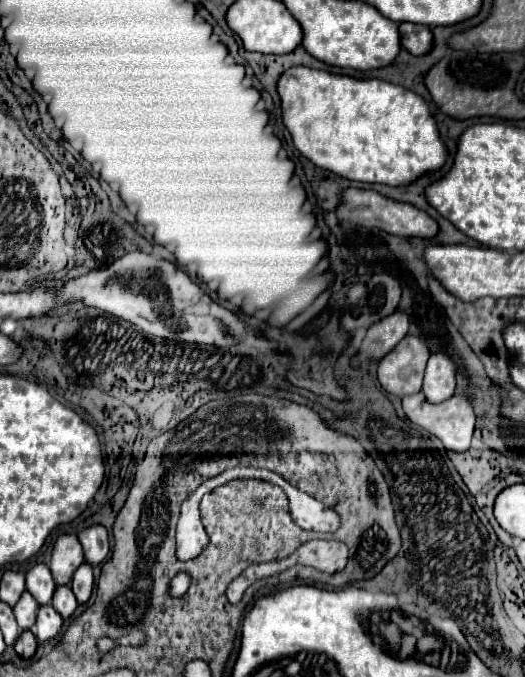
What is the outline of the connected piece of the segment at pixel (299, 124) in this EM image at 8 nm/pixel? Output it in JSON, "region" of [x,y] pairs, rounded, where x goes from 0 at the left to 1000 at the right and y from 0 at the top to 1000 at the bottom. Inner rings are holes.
{"region":[[[558,99],[531,117],[528,134],[539,155],[539,182],[550,191],[562,217],[604,247],[642,256],[665,267],[726,270],[726,273],[783,273],[813,256],[836,253],[851,238],[851,217],[840,208],[829,173],[810,146],[764,126],[726,117],[672,117],[634,111],[589,99]]]}

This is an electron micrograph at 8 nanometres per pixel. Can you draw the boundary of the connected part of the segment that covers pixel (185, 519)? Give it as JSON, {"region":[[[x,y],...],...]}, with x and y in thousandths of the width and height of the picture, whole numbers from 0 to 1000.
{"region":[[[349,743],[337,775],[337,826],[371,826],[398,805],[398,790],[379,767],[379,743]]]}

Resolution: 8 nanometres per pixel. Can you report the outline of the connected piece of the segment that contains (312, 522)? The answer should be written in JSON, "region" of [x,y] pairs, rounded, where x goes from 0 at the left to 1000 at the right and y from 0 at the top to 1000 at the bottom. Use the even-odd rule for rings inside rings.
{"region":[[[585,728],[573,731],[547,731],[554,767],[585,781],[585,784],[611,784],[611,787],[638,787],[646,781],[646,761],[596,737]]]}

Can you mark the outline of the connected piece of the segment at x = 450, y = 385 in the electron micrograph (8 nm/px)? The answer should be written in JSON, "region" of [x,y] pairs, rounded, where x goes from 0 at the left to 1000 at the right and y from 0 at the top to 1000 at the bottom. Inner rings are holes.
{"region":[[[825,521],[817,527],[806,581],[821,595],[840,595],[867,581],[867,536],[851,521]]]}

